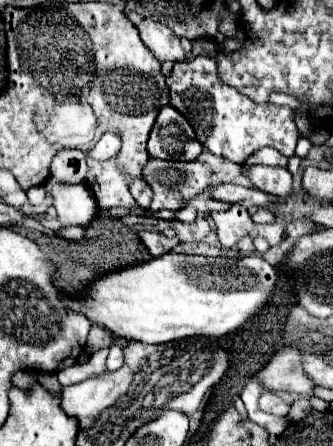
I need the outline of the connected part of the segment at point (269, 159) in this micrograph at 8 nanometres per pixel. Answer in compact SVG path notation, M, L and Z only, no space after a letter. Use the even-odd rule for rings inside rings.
M259 149L257 153L253 153L253 157L249 157L249 161L245 161L243 167L255 167L255 165L277 165L277 167L287 167L287 161L281 153L277 153L277 149Z

